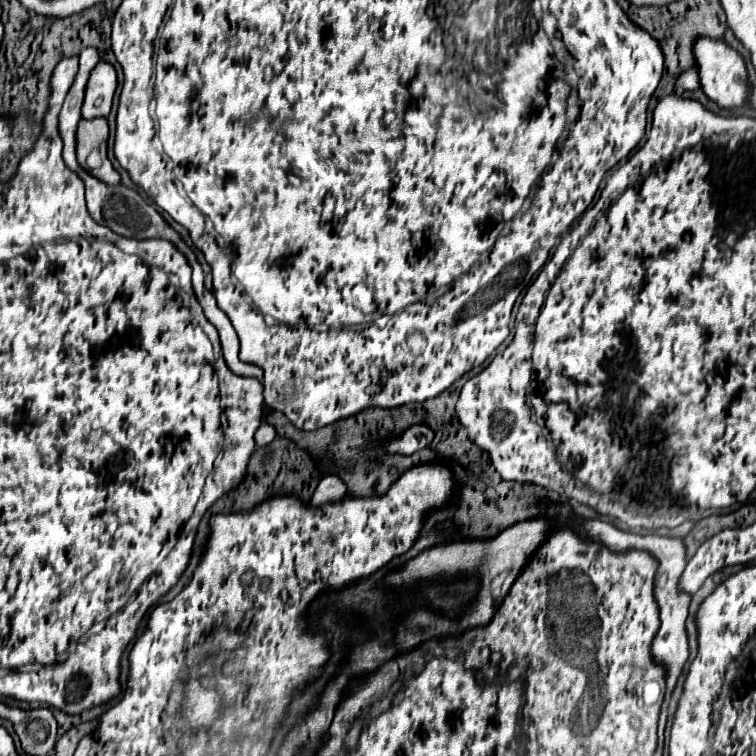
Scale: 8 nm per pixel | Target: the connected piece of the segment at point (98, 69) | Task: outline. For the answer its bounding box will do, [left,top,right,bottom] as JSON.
[82,61,116,119]

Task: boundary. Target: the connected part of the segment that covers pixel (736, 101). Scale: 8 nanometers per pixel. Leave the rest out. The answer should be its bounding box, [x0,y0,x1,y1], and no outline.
[692,37,748,109]

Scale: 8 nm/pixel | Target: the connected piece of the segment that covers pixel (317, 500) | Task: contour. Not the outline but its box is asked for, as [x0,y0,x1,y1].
[312,473,346,505]

